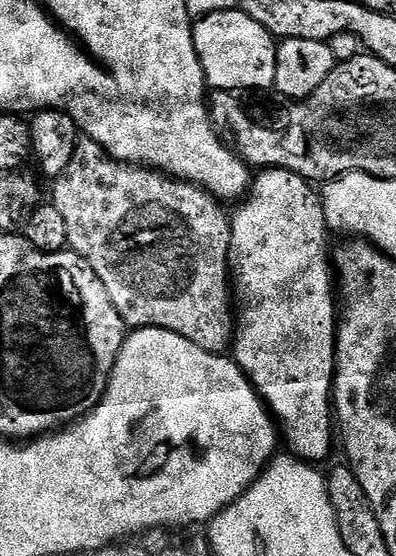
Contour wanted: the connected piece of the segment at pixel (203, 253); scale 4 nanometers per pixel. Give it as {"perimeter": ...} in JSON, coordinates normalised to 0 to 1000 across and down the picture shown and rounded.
{"perimeter":[[[210,246],[189,261],[174,297],[164,311],[136,324],[129,344],[126,363],[154,383],[154,397],[164,397],[164,419],[169,421],[169,444],[189,457],[207,462],[220,475],[245,491],[255,513],[265,513],[265,527],[275,527],[275,541],[306,563],[313,583],[323,590],[348,592],[356,588],[394,588],[447,599],[487,621],[518,628],[540,638],[563,638],[588,617],[588,538],[578,529],[578,482],[573,464],[583,446],[583,397],[576,381],[563,381],[556,360],[533,351],[520,340],[487,331],[465,329],[457,322],[434,322],[432,317],[407,308],[386,308],[376,300],[343,300],[336,293],[303,293],[301,288],[280,284],[270,272],[245,261],[235,252]]]}

